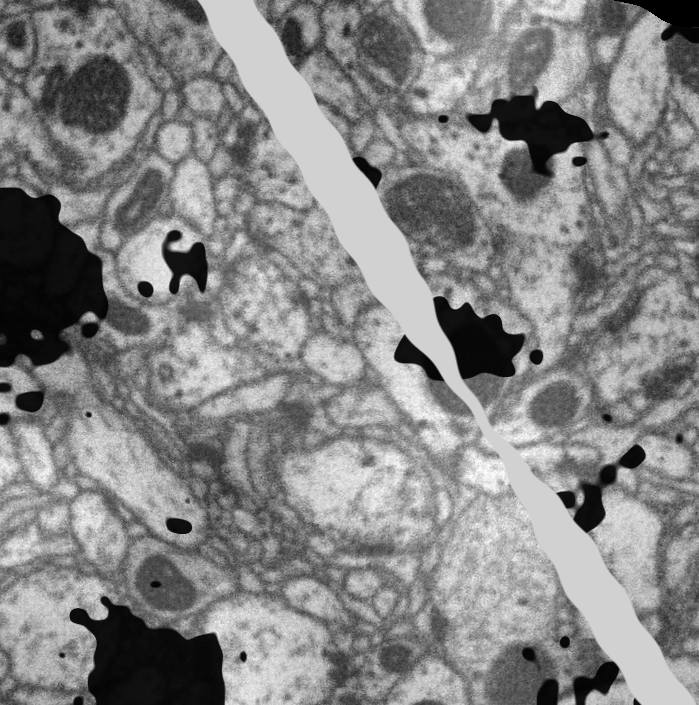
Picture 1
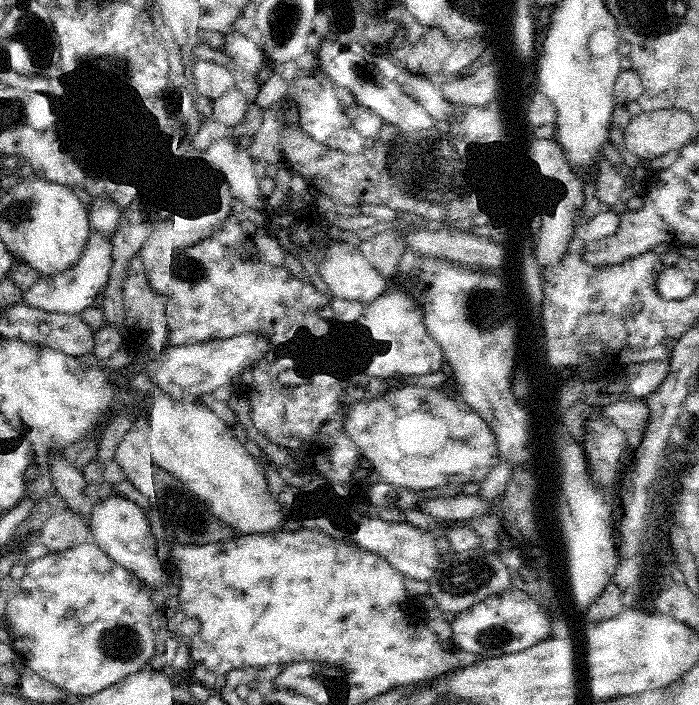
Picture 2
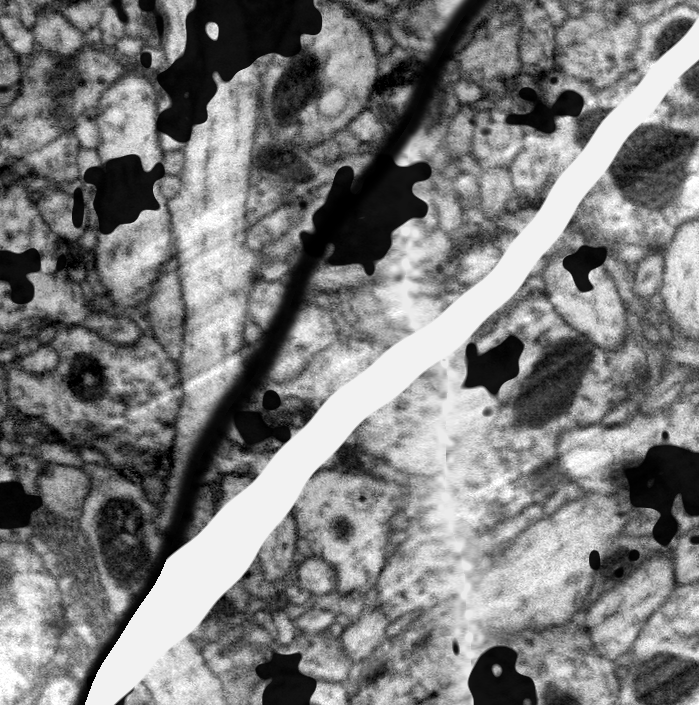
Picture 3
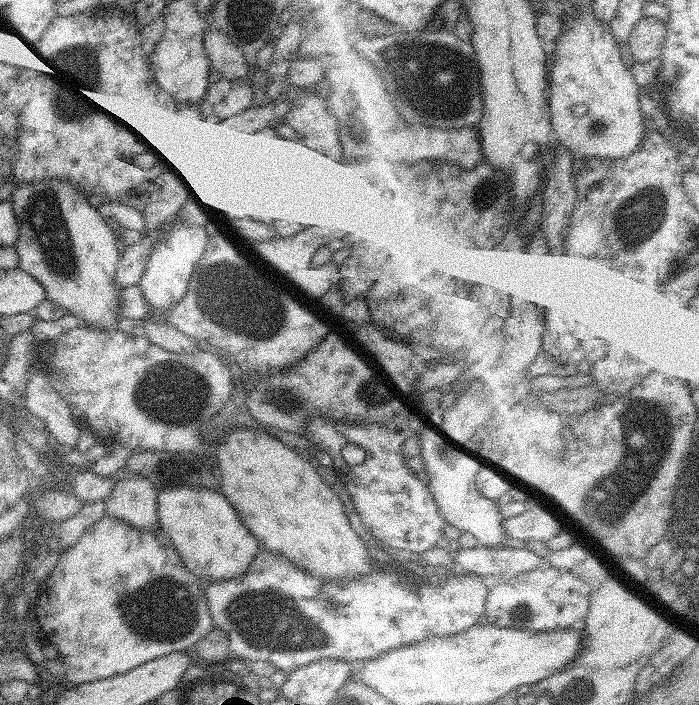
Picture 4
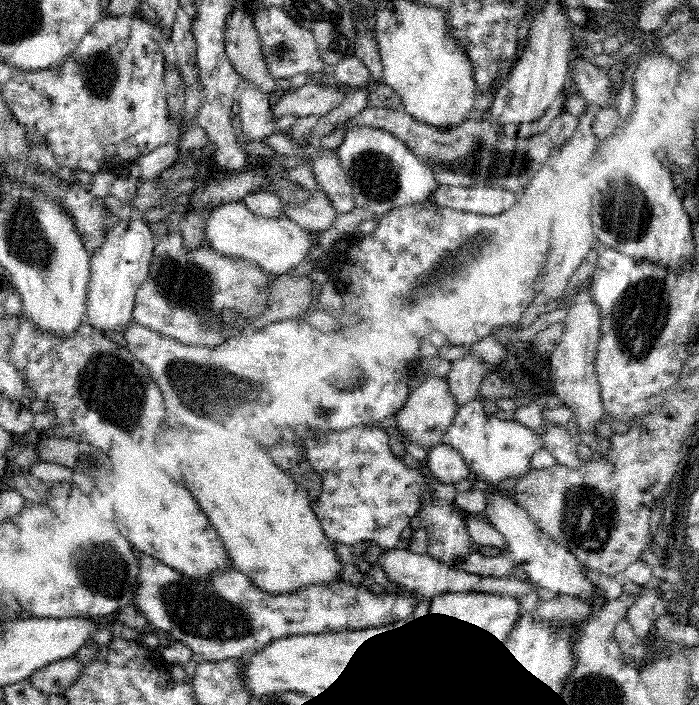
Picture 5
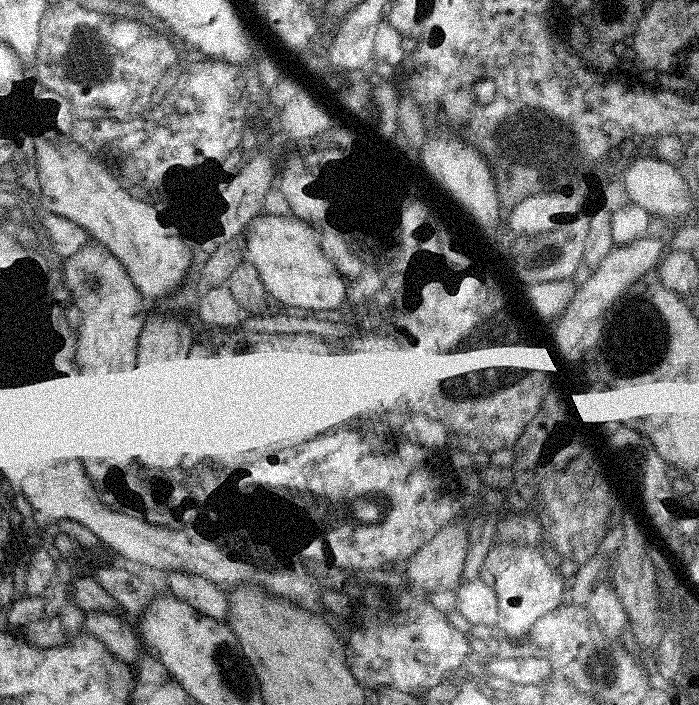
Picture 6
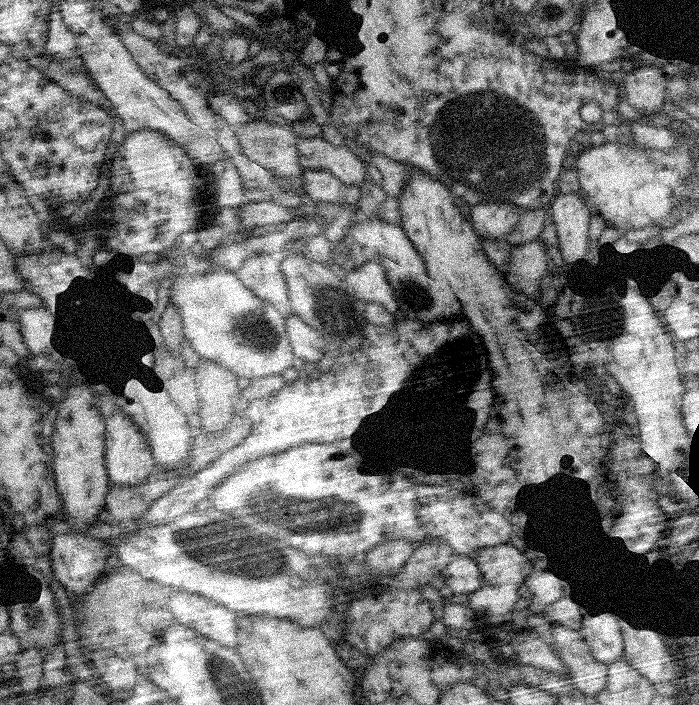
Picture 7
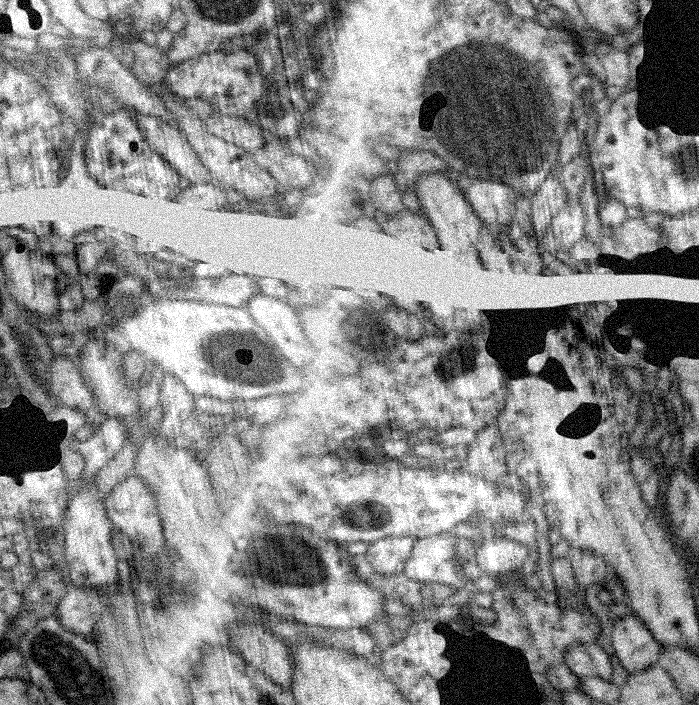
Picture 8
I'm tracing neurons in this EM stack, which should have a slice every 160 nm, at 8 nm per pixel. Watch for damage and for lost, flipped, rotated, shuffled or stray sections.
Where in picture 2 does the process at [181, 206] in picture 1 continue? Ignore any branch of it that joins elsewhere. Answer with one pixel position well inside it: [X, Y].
[238, 166]

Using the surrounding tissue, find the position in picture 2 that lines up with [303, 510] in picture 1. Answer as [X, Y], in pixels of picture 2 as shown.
[345, 440]

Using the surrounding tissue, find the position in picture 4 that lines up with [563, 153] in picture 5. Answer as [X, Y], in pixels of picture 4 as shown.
[547, 67]

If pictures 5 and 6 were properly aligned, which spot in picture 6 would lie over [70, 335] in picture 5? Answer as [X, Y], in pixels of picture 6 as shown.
[121, 359]

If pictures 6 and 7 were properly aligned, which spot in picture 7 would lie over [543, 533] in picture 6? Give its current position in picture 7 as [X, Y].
[512, 525]

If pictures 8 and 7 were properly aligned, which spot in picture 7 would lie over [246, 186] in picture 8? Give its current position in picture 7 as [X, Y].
[286, 211]

